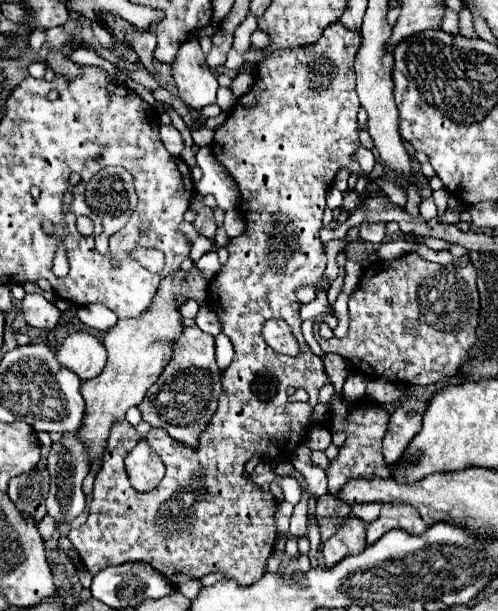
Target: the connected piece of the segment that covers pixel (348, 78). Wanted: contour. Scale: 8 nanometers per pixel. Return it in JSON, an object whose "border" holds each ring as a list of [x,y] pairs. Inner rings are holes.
{"border":[[[330,24],[328,28],[324,28],[324,34],[322,38],[312,44],[306,52],[304,50],[276,50],[272,52],[266,60],[262,60],[258,64],[258,72],[256,72],[256,82],[254,86],[250,88],[248,94],[244,94],[242,98],[238,98],[238,104],[232,108],[232,112],[228,114],[226,122],[216,128],[216,136],[214,136],[214,144],[210,146],[214,156],[218,158],[218,162],[222,166],[226,166],[226,170],[230,172],[230,176],[236,180],[238,188],[240,188],[240,212],[246,216],[246,232],[238,238],[232,238],[228,242],[228,262],[220,268],[220,272],[210,280],[210,286],[208,286],[208,306],[216,312],[216,316],[220,318],[222,322],[222,332],[230,338],[230,342],[234,344],[234,350],[236,350],[236,356],[234,356],[234,362],[222,372],[222,396],[218,400],[218,410],[216,414],[212,416],[208,428],[202,432],[202,442],[196,446],[196,448],[188,448],[176,440],[172,440],[162,428],[152,428],[148,434],[146,434],[146,442],[150,444],[150,447],[164,462],[166,466],[166,476],[162,478],[162,482],[156,486],[156,490],[152,492],[136,492],[130,484],[130,478],[128,478],[128,472],[124,468],[124,458],[132,452],[132,448],[140,442],[140,436],[136,432],[136,428],[132,424],[128,424],[126,420],[120,420],[112,426],[110,430],[110,438],[108,438],[108,446],[104,450],[104,462],[102,462],[102,468],[98,470],[96,478],[94,478],[94,494],[92,494],[92,502],[90,502],[90,514],[88,514],[88,520],[76,528],[76,530],[70,530],[68,538],[72,542],[72,546],[76,548],[76,552],[80,554],[84,566],[88,568],[90,574],[98,574],[102,568],[106,566],[118,566],[118,564],[124,564],[124,562],[146,562],[150,564],[154,570],[158,570],[162,576],[166,576],[174,586],[190,580],[190,578],[202,578],[214,570],[220,570],[224,572],[226,578],[234,578],[238,584],[242,586],[248,586],[256,580],[260,580],[260,576],[264,574],[266,570],[266,562],[268,562],[268,556],[274,552],[274,542],[276,542],[276,526],[274,526],[274,512],[276,512],[276,500],[270,492],[262,492],[262,488],[258,488],[252,480],[246,480],[244,478],[244,466],[246,462],[254,456],[254,454],[260,454],[262,458],[270,458],[270,460],[288,460],[294,452],[294,448],[306,438],[308,434],[308,428],[312,424],[312,408],[318,404],[318,390],[328,384],[328,378],[326,378],[326,372],[324,372],[324,366],[322,366],[322,360],[310,350],[310,346],[304,342],[302,338],[302,332],[300,332],[300,324],[302,324],[302,318],[298,314],[300,310],[300,302],[296,300],[296,294],[294,290],[298,286],[306,286],[306,284],[316,284],[322,280],[322,274],[324,274],[324,268],[326,268],[326,256],[322,252],[322,242],[318,238],[318,232],[322,228],[322,214],[324,214],[324,208],[326,208],[326,190],[330,188],[330,182],[334,180],[336,172],[340,168],[348,168],[350,172],[358,174],[358,184],[356,184],[356,190],[362,192],[366,188],[366,178],[364,178],[364,172],[360,170],[360,166],[352,160],[352,154],[354,150],[360,146],[360,140],[358,140],[358,132],[360,132],[360,126],[358,126],[358,110],[360,110],[360,100],[358,100],[358,94],[356,94],[356,86],[354,86],[354,54],[358,52],[358,46],[360,46],[360,34],[358,32],[348,32],[342,24]],[[268,318],[284,318],[286,324],[290,324],[292,328],[292,334],[298,338],[298,344],[300,344],[300,352],[296,356],[282,356],[278,352],[274,352],[262,338],[260,330],[262,330],[262,324],[268,320]],[[288,388],[304,388],[308,390],[310,398],[306,402],[292,402],[288,398]]]}

